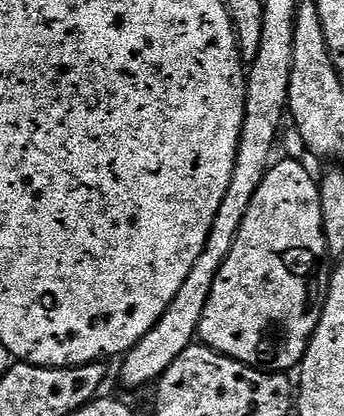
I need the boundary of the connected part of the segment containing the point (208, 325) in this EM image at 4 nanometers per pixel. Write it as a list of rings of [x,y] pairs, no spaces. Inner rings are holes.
[[[274,161],[247,208],[247,216],[243,216],[243,224],[239,224],[237,239],[227,260],[215,276],[215,284],[203,308],[200,341],[248,366],[270,366],[273,372],[289,372],[292,366],[293,369],[300,367],[323,305],[323,286],[317,283],[317,265],[326,254],[318,179],[313,179],[301,162]]]

